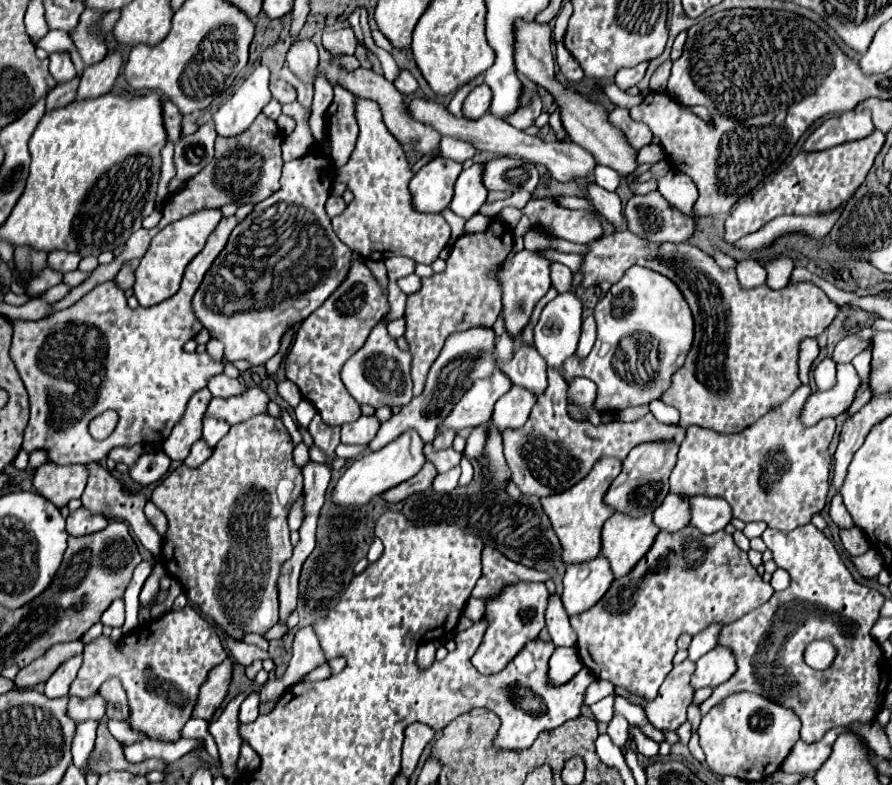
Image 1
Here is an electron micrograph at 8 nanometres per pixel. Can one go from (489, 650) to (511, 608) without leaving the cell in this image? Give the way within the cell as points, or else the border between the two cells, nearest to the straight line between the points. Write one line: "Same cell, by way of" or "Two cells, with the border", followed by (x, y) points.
Same cell, by way of (491, 634)

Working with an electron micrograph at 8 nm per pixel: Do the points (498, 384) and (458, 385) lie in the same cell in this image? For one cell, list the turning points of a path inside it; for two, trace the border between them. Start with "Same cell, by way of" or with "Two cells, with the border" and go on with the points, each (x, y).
Two cells, with the border (441, 421), (445, 416), (448, 416), (448, 413), (452, 411), (456, 403), (460, 401), (466, 394), (466, 391), (477, 380), (490, 378), (499, 370)

